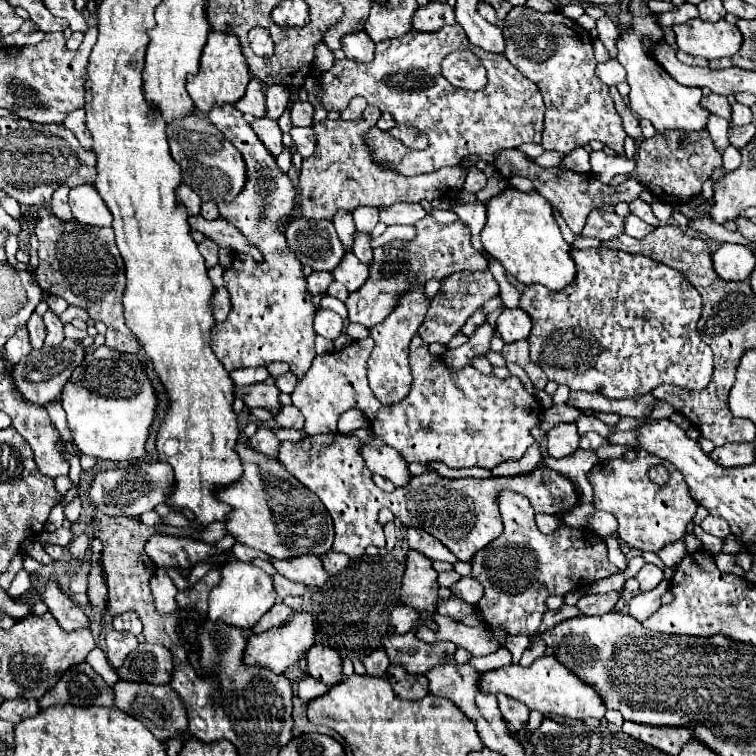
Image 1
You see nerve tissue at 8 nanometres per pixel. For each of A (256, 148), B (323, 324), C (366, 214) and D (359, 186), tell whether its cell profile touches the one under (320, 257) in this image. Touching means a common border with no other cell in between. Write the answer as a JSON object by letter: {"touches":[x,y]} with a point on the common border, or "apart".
{"A":{"touches":[291,249]},"B":"apart","C":"apart","D":{"touches":[313,218]}}

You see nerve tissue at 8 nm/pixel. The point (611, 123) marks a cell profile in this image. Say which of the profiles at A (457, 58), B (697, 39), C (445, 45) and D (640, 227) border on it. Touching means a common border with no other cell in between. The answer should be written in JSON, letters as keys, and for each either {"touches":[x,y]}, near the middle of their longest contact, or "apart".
{"A":"apart","B":"apart","C":{"touches":[537,88]},"D":"apart"}

